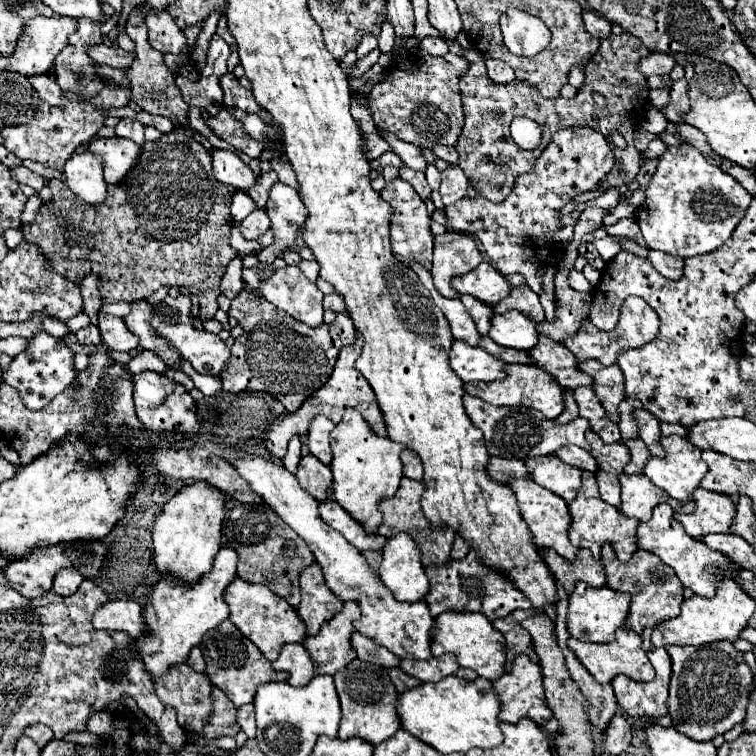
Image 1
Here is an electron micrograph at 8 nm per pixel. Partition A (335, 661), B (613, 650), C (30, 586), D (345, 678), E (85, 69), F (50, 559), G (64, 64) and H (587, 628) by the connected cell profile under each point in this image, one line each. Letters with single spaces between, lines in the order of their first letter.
A
B
C F
D
E G
H

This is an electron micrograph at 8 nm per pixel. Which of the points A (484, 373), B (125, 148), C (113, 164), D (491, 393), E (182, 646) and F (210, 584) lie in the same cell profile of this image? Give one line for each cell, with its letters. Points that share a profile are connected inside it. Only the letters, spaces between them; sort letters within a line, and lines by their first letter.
A
B C
D
E F

